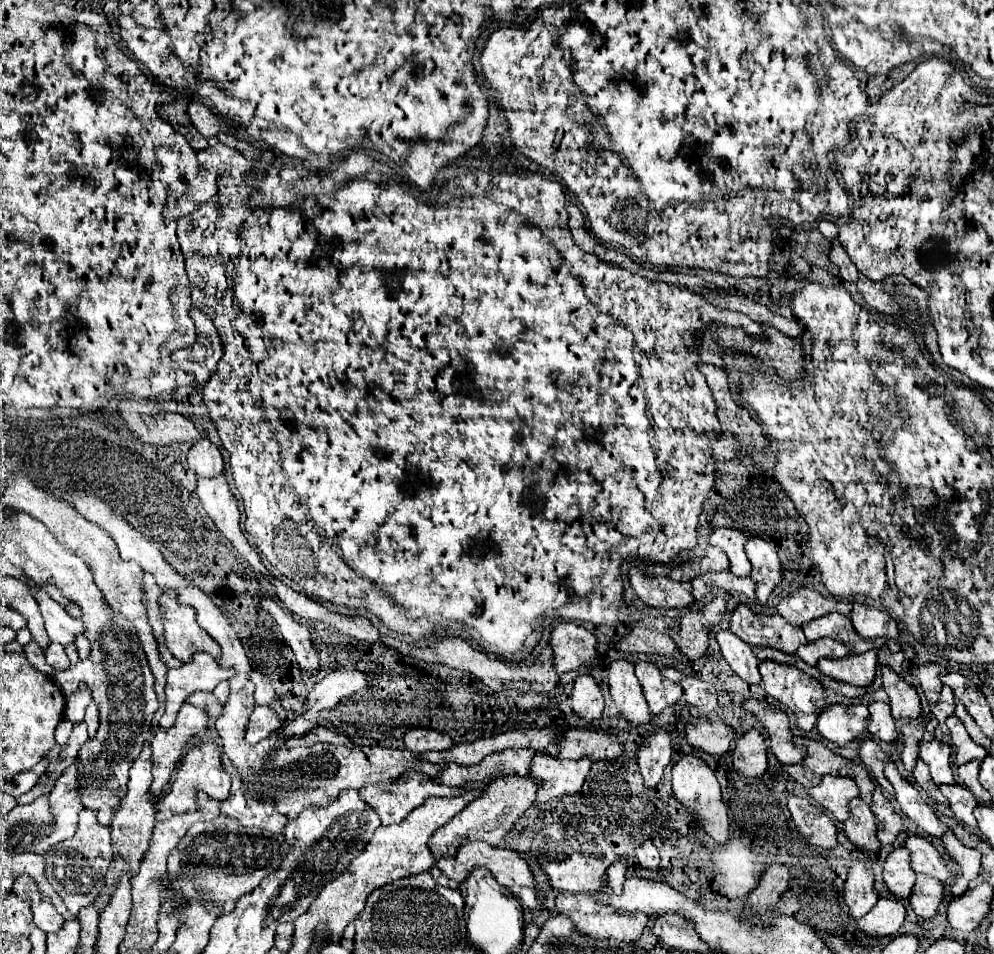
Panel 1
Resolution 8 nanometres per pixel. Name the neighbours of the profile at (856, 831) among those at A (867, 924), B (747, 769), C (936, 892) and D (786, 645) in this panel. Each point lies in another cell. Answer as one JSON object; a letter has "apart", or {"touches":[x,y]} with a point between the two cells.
{"A":"apart","B":"apart","C":"apart","D":"apart"}

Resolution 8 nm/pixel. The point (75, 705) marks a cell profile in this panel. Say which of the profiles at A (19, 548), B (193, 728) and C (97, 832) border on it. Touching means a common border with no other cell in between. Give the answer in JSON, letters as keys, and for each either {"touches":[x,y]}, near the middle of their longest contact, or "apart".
{"A":{"touches":[90,692]},"B":"apart","C":"apart"}

